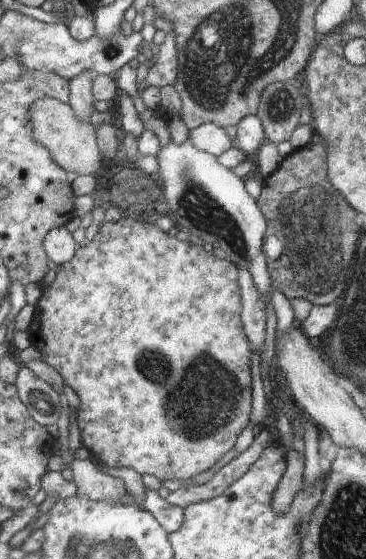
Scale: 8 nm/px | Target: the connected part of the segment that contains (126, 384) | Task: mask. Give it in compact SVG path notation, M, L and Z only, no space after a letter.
M123 213L122 218L118 222L103 222L103 226L99 226L95 238L88 242L85 246L80 245L75 252L72 260L69 262L59 265L57 276L53 283L43 290L40 300L34 306L35 313L33 321L27 330L27 336L31 341L31 345L35 346L43 354L45 362L52 366L57 373L63 377L63 381L69 385L72 390L75 390L79 394L79 400L81 406L77 409L77 424L79 425L79 430L81 431L81 441L83 447L88 449L91 454L102 464L109 466L110 468L131 468L135 470L139 475L149 474L154 476L160 483L169 480L191 480L195 478L198 474L203 474L207 472L209 468L213 468L224 454L227 454L230 450L235 448L237 444L237 438L241 436L241 432L247 428L250 422L250 415L252 413L252 375L251 375L251 350L248 339L246 338L243 330L243 324L241 322L241 296L239 292L239 286L237 284L237 268L228 259L221 260L216 258L212 253L207 252L203 246L195 244L193 242L177 240L173 236L159 230L157 224L153 222L143 222L133 220L133 216L128 217Z

